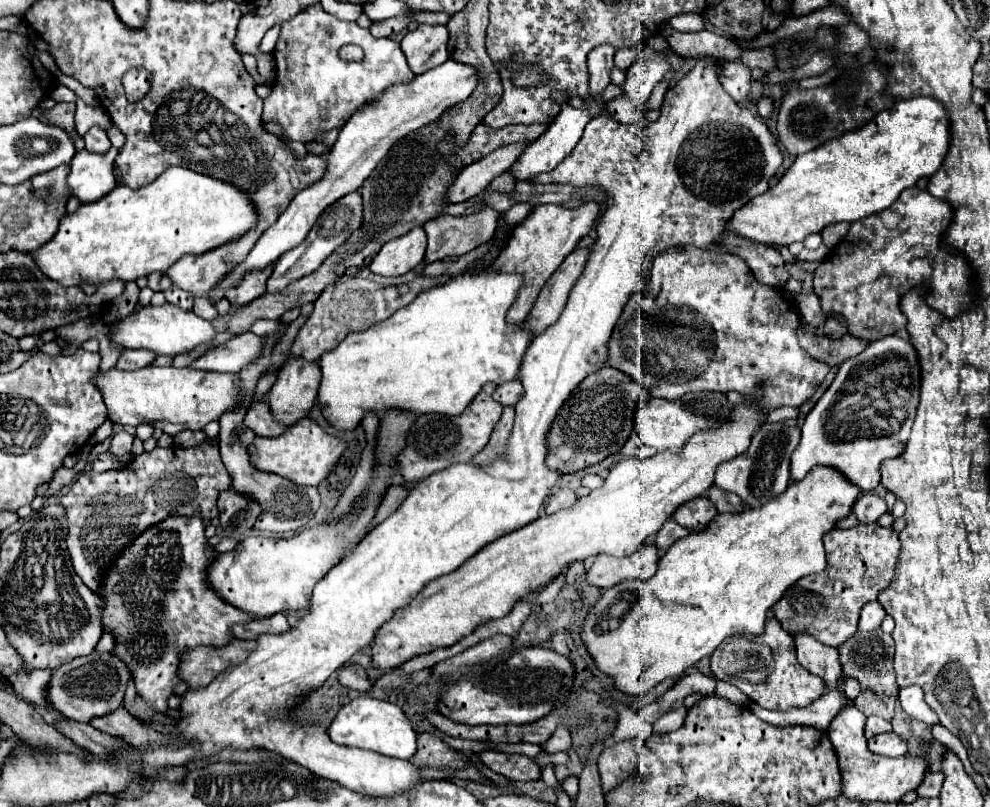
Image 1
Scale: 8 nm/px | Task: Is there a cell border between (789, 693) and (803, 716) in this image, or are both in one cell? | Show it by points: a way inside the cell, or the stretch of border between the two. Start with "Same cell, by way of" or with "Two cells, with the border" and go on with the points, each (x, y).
Two cells, with the border (767, 709), (773, 711), (786, 711), (794, 708), (802, 709), (802, 706), (811, 705), (822, 694)

